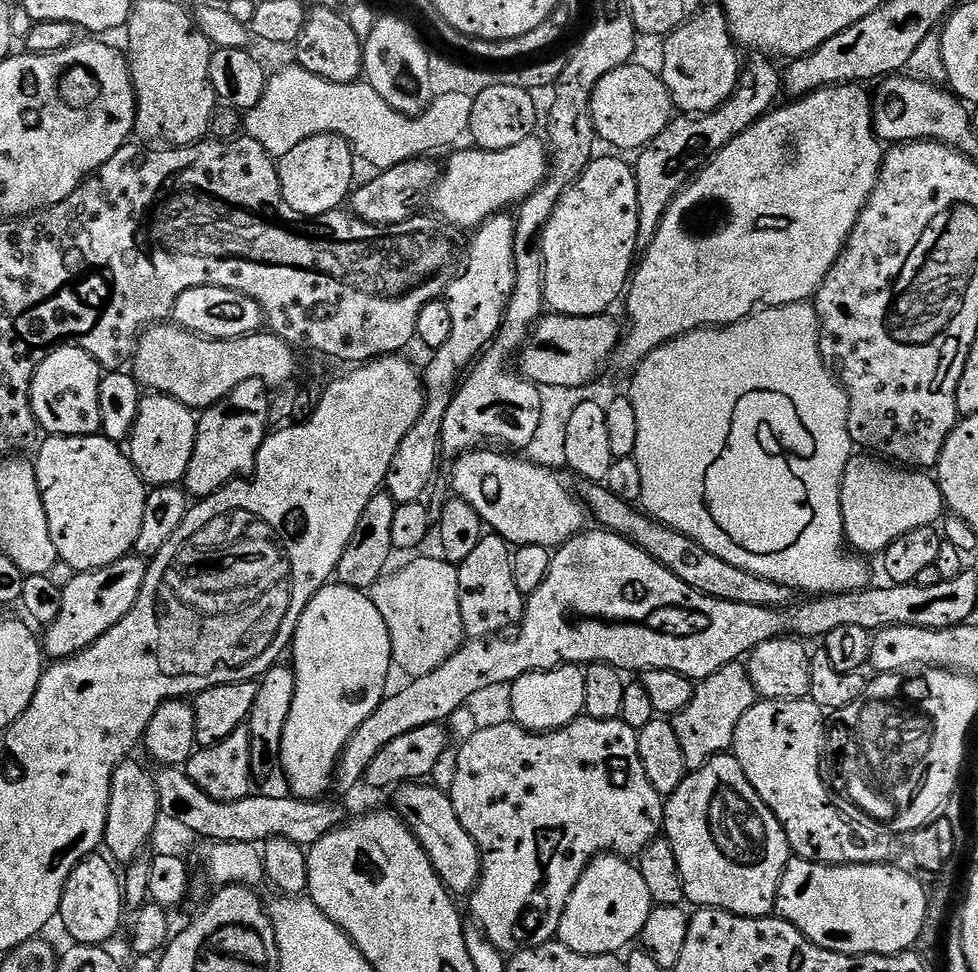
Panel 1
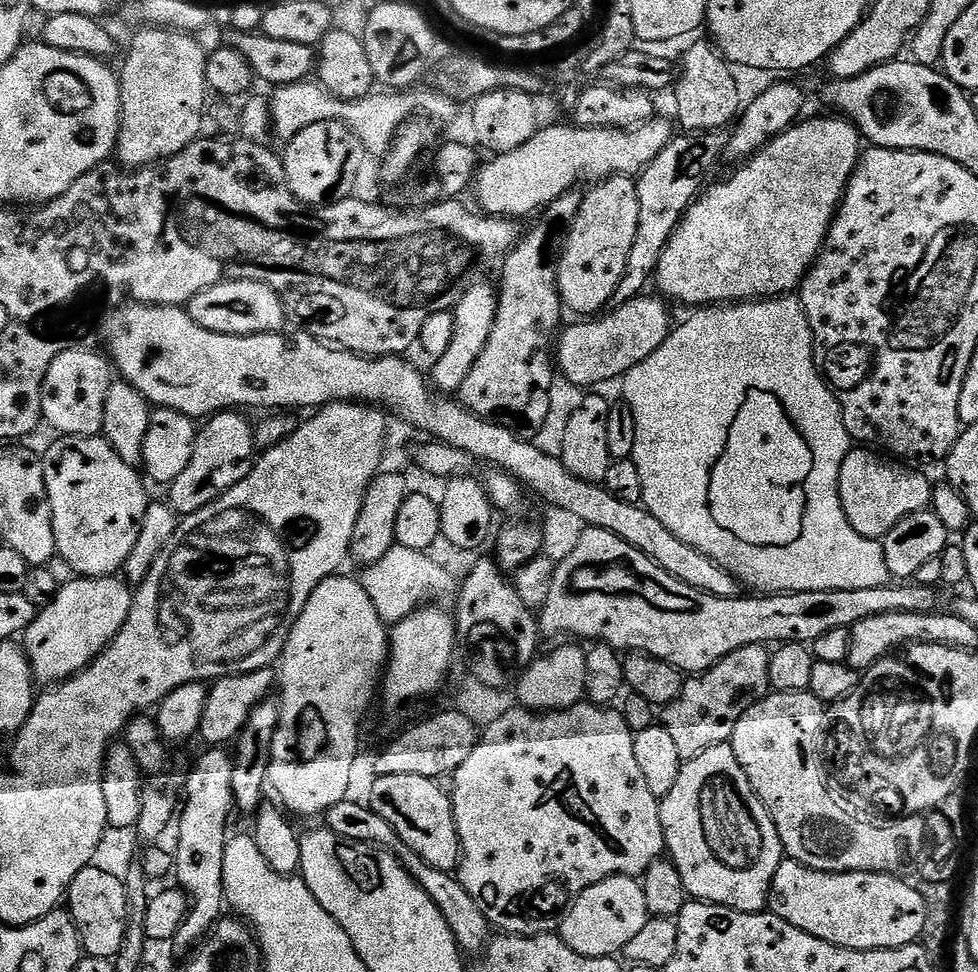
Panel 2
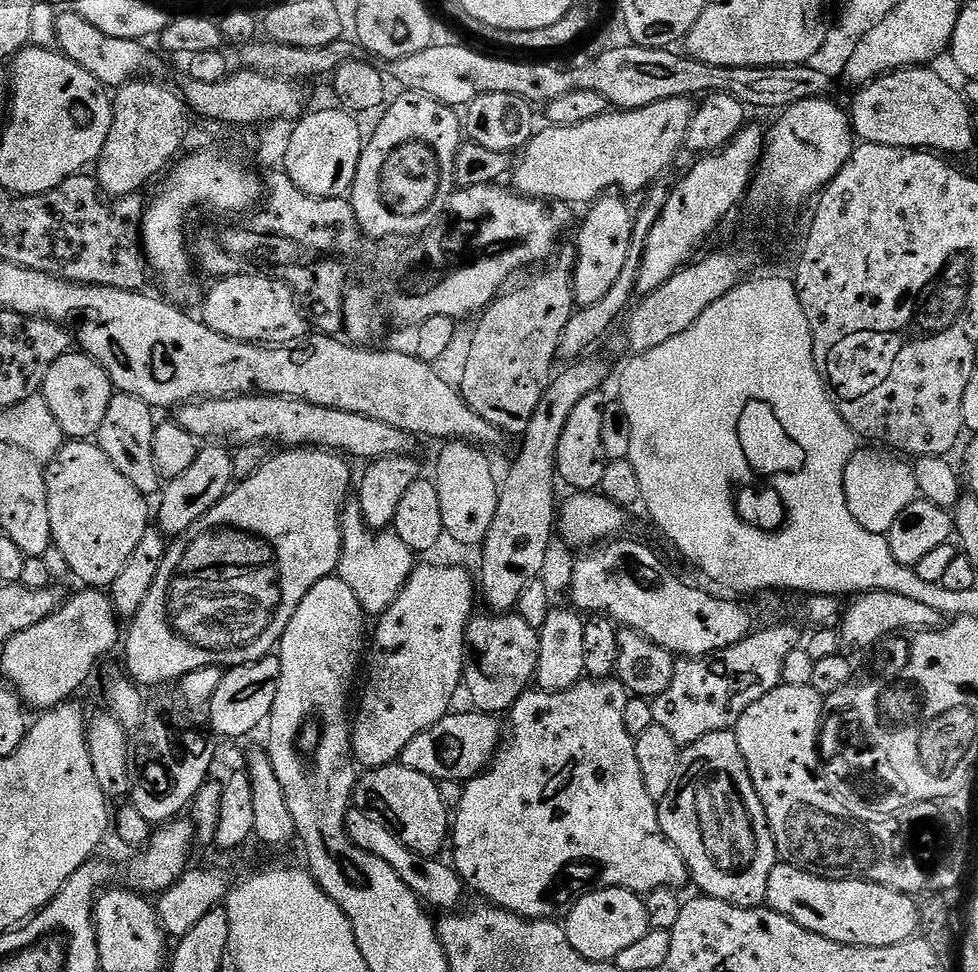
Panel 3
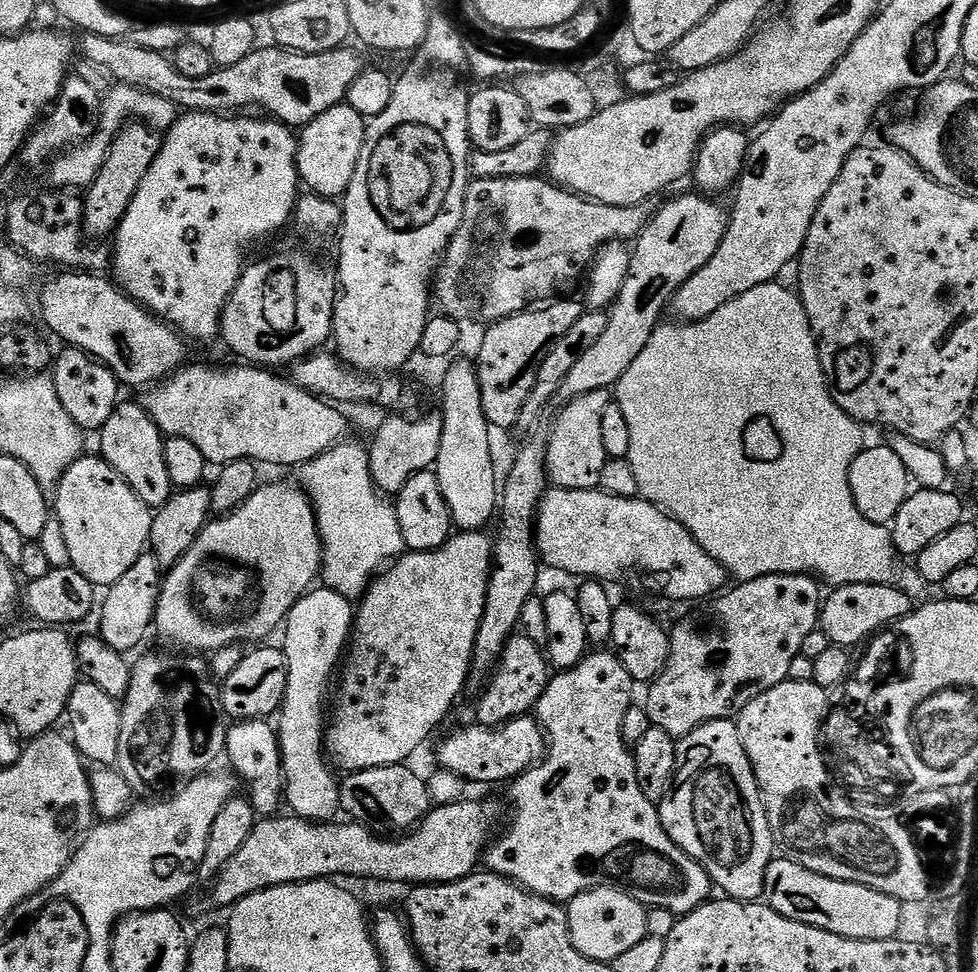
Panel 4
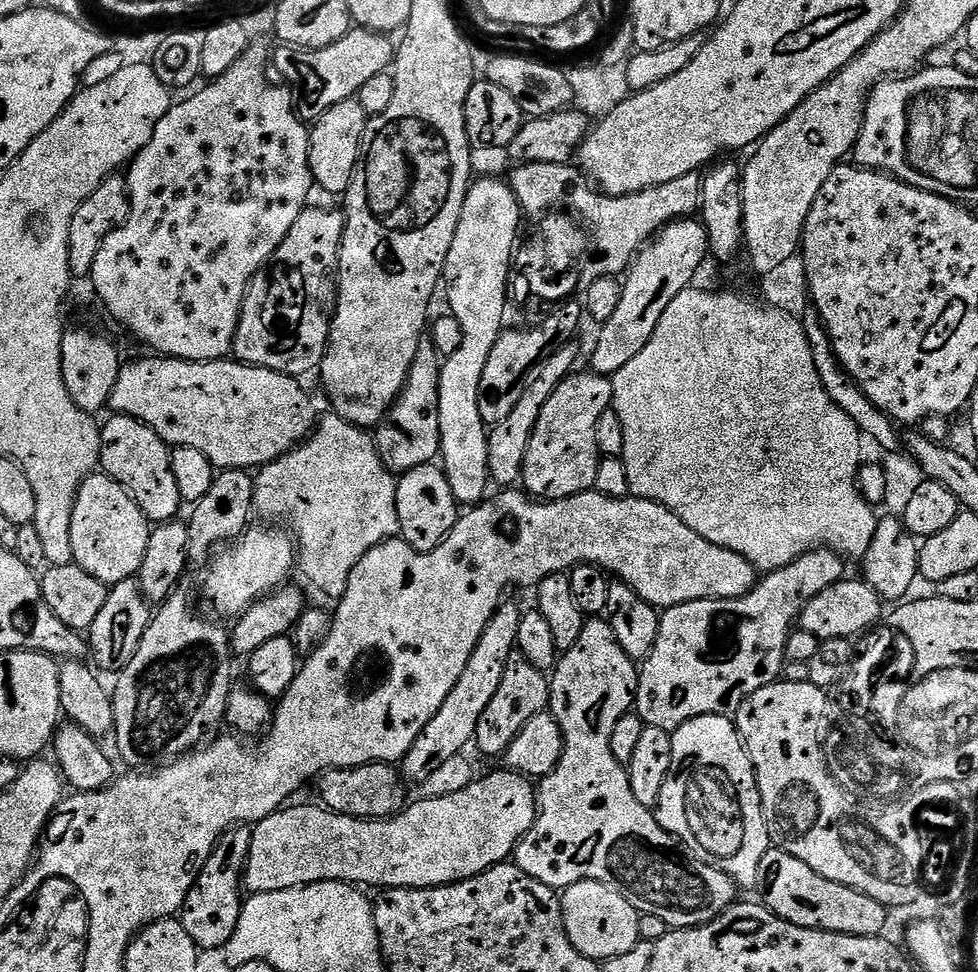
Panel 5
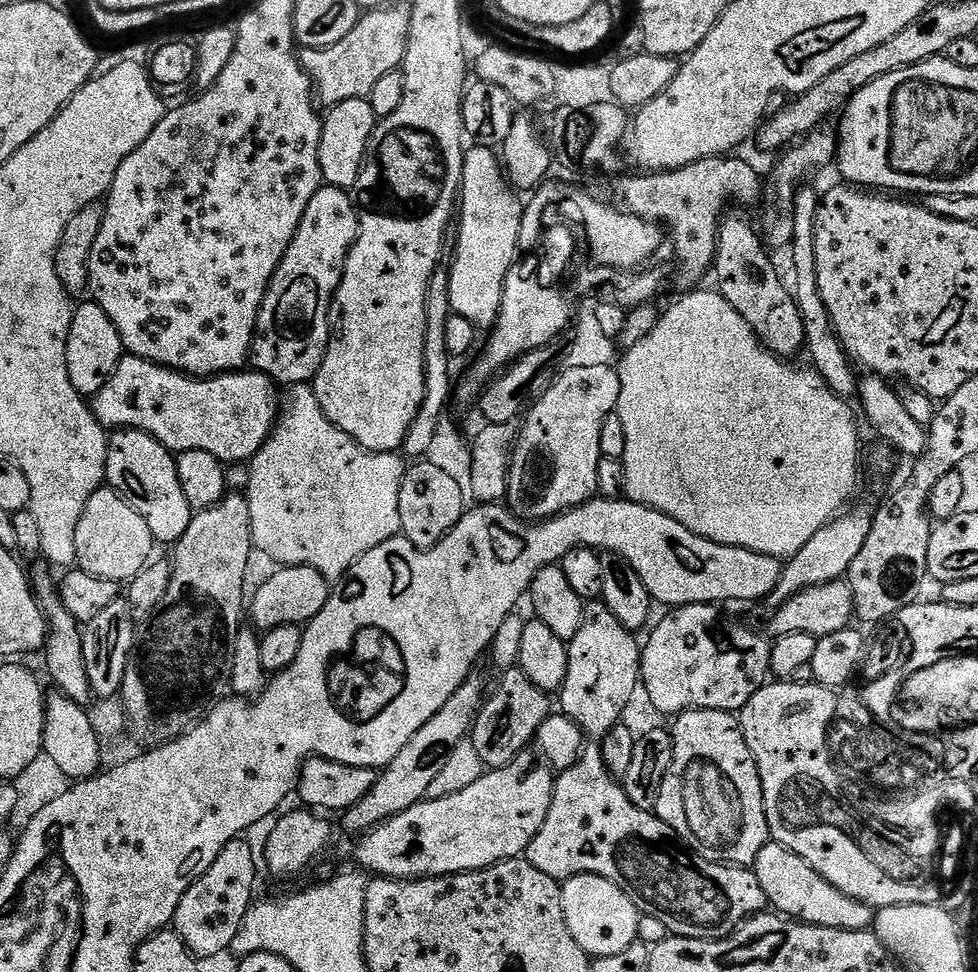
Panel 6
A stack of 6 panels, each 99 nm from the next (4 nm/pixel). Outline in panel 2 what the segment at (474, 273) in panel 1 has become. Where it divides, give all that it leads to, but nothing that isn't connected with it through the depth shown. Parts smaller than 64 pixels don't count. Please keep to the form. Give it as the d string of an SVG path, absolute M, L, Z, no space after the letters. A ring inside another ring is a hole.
M473 283L473 288L465 287L461 291L460 298L456 302L452 317L454 318L454 338L450 341L450 346L446 349L446 354L435 357L430 372L430 380L435 391L441 394L459 393L462 382L466 382L466 374L478 362L478 354L486 346L486 338L490 338L490 330L494 330L494 318L498 310L498 292L495 287L488 284Z

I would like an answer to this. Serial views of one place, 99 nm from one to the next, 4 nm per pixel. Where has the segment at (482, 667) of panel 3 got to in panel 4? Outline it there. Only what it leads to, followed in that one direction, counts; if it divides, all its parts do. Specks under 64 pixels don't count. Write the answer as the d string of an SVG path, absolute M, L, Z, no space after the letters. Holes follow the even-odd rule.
M513 634L506 642L500 659L496 661L490 679L492 681L488 689L481 694L476 704L475 723L484 728L498 728L514 718L529 715L542 698L550 679L550 665L545 649L535 644L529 636Z

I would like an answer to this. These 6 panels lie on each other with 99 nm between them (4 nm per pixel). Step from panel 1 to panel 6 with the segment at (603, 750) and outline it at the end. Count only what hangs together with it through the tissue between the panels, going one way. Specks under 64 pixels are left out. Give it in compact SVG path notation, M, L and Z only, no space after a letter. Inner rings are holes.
M588 602L584 605L582 626L578 634L574 634L568 645L568 673L566 682L558 693L558 708L563 715L570 717L581 730L589 737L603 738L615 724L621 723L624 711L632 700L632 695L638 692L640 679L641 641L610 614L610 610L603 602ZM588 742L584 745L584 751L580 754L579 764L575 764L570 770L559 773L555 777L556 789L552 795L552 805L550 806L550 814L546 814L546 822L542 826L542 830L538 830L538 834L530 842L526 859L528 859L538 870L542 870L542 874L553 876L555 880L569 880L571 876L581 876L582 874L590 874L591 876L601 876L610 882L614 882L614 886L618 886L631 900L636 901L641 909L647 910L658 918L662 918L662 922L668 924L669 933L673 936L685 936L686 938L694 938L695 940L718 940L722 936L727 936L730 929L739 924L742 920L747 920L753 914L760 914L765 911L766 901L764 899L764 891L762 886L758 886L758 878L755 871L749 870L744 866L729 866L714 860L705 860L703 856L696 854L691 860L688 857L689 849L674 835L671 828L666 827L660 821L660 817L642 810L638 806L634 806L634 802L630 802L630 798L624 793L624 785L617 777L609 772L604 765L604 759L600 753L599 743Z

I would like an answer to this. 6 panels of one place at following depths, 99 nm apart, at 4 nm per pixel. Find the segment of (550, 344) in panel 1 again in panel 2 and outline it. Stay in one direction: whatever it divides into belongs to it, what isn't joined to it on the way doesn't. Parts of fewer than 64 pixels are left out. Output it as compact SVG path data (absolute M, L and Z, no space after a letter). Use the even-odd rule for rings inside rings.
M641 294L634 297L630 302L615 305L611 310L605 311L603 314L597 315L595 318L584 318L580 324L572 324L563 329L559 333L558 339L554 344L554 352L558 358L558 372L565 376L572 384L577 384L580 388L588 388L584 390L592 390L595 384L604 384L607 380L619 381L628 375L628 372L642 362L646 362L646 358L650 358L650 354L654 354L654 350L658 350L658 346L662 346L662 342L666 342L666 338L672 333L674 327L674 319L668 313L669 305L665 303L659 295Z

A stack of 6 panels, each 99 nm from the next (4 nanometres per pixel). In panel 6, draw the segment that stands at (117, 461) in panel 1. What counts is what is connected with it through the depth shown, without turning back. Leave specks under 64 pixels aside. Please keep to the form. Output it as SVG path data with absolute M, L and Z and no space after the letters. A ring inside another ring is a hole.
M102 486L90 498L90 502L86 502L76 535L76 564L79 571L94 578L127 582L148 567L153 559L152 548L154 541L150 526L142 522L142 514L138 514L138 510L131 508L111 488Z

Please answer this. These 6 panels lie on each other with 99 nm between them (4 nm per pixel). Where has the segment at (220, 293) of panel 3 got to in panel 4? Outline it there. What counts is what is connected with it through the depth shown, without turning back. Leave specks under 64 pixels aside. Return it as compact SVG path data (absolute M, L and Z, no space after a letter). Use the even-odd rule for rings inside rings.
M280 252L277 256L272 256L269 260L260 260L257 264L249 263L244 269L244 273L240 275L240 281L236 289L230 294L230 298L226 302L224 312L220 315L220 336L224 344L233 352L236 356L241 356L241 361L247 362L252 366L276 366L272 364L285 364L285 366L291 366L296 363L297 360L302 360L306 356L311 356L317 350L325 347L324 343L329 343L332 340L332 310L334 307L334 301L338 295L338 284L332 276L319 264L316 260L311 260L304 252Z

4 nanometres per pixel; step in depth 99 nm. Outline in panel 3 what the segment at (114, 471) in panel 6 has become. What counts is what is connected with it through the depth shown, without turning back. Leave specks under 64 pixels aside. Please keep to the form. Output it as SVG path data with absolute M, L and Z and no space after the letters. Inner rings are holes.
M116 392L110 402L110 410L106 410L106 418L102 426L95 434L95 443L100 445L100 449L118 466L118 470L131 482L145 498L152 498L161 491L162 477L158 466L154 460L154 434L156 433L157 417L154 418L154 409L146 403L141 396L131 396L125 392Z

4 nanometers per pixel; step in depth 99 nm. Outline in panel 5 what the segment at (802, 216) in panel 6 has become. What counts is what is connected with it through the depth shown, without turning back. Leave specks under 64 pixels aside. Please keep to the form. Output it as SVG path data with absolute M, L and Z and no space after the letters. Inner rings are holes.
M809 308L800 319L803 326L803 332L806 334L807 341L810 342L810 350L814 357L814 366L818 370L819 380L823 388L830 394L831 400L839 406L846 414L849 414L852 421L860 428L861 433L871 434L878 441L883 453L899 453L902 448L902 436L899 436L899 429L895 426L891 417L888 417L879 408L874 406L866 398L859 385L851 381L851 377L843 368L833 350L832 340L825 331L820 316L814 308Z

